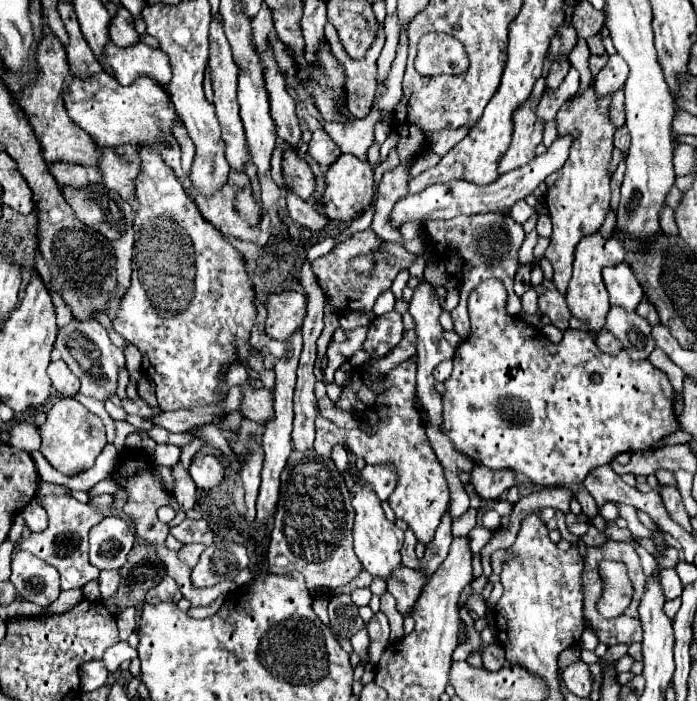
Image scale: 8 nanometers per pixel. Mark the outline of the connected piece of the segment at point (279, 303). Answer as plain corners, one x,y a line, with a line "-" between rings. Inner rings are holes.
293,290
269,294
265,300
265,334
273,340
287,340
305,318
305,296

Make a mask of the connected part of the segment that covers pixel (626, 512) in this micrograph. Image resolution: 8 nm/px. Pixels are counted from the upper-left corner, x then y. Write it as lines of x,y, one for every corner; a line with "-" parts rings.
617,503
619,508
619,516
626,520
627,527
631,530
631,534
635,536
645,536
645,538
655,538
655,534
651,530
647,530
637,516
637,512
633,506
627,504

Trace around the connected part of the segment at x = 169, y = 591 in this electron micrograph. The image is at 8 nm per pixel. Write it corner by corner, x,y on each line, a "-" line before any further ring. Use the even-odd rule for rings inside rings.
165,576
155,588
151,588
147,592
147,602
155,604
157,600
181,600
181,592
179,592
179,588
177,588
173,578

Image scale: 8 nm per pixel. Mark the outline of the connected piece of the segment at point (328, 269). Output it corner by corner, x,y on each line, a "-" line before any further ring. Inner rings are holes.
363,230
363,232
355,232
353,236
349,236
345,242
341,242
339,246
333,248
331,254
327,256
321,256
313,262
313,272
319,280
319,286
323,288
329,304
333,306
333,310
343,316
343,314
349,314
349,312
355,312
355,310
363,310
363,312
369,312
377,300
377,296
391,288
395,276
403,270
403,268
409,268
413,264
415,256
409,254
401,244
391,244
391,242
385,242
381,240
373,230
-
355,256
373,256
373,270
369,274
365,272
357,272
353,270
351,266
351,260

